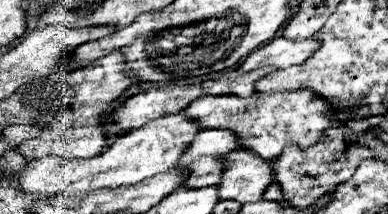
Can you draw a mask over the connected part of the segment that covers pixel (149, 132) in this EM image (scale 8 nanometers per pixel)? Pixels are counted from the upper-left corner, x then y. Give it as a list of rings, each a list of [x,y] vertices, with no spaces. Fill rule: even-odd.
[[[182,114],[164,116],[160,120],[152,120],[142,128],[130,130],[124,136],[118,136],[116,142],[104,148],[98,156],[88,160],[64,160],[56,156],[44,156],[38,160],[26,162],[26,168],[18,174],[18,182],[22,192],[26,194],[60,194],[60,192],[90,192],[98,188],[118,188],[132,186],[150,176],[168,172],[176,168],[180,156],[192,142],[192,138],[200,132],[198,124],[186,120]]]

